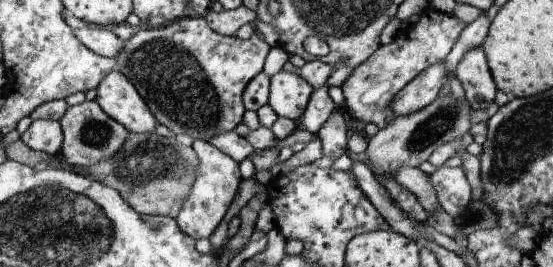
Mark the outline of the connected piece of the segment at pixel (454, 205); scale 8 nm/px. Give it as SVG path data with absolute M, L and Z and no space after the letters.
M440 166L428 179L436 189L440 206L451 217L458 217L468 207L471 189L462 166L455 168Z

